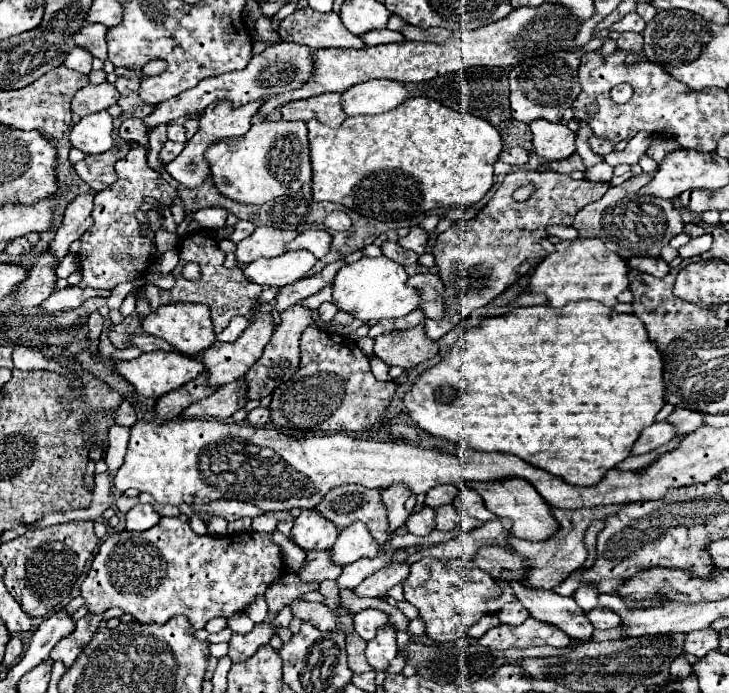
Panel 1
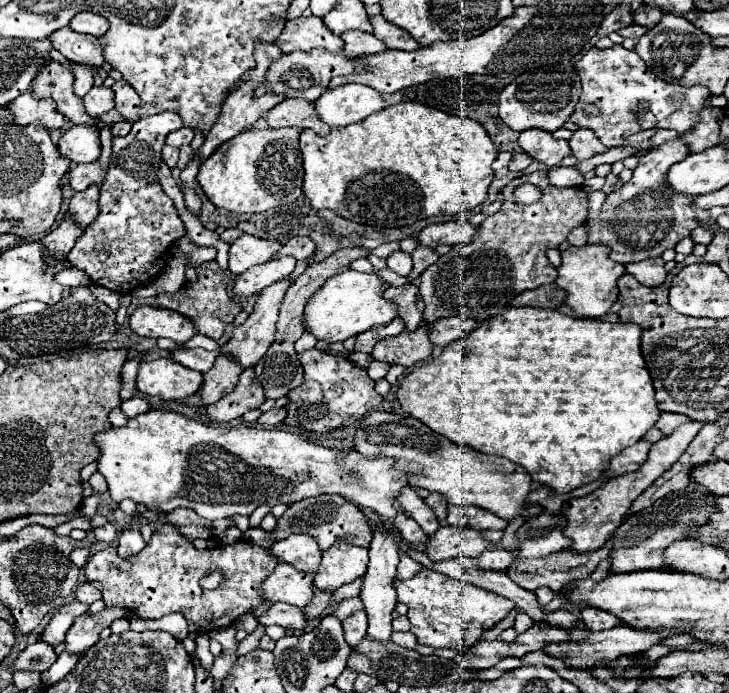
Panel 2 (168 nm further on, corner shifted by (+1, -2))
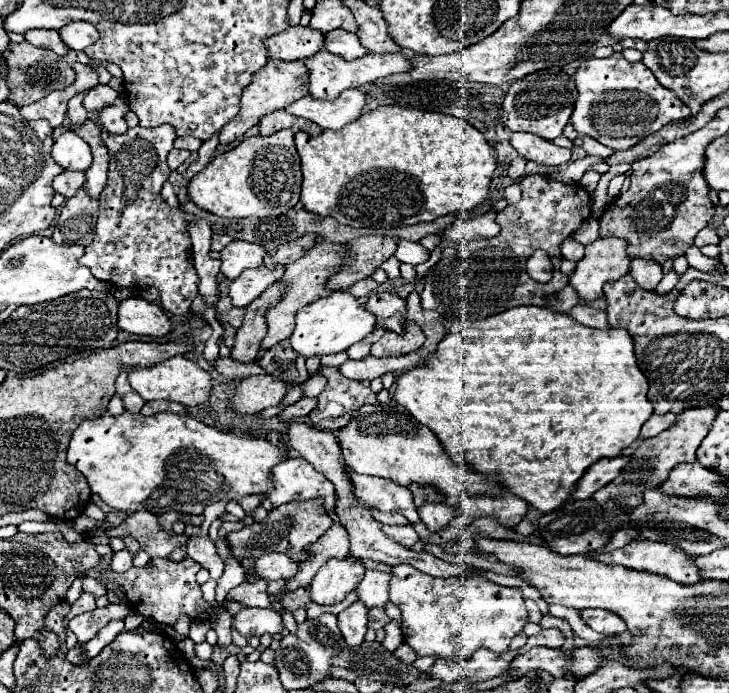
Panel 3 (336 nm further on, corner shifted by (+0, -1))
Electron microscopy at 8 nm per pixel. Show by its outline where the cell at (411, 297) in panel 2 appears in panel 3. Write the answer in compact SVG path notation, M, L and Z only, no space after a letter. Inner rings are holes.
M377 292L377 294L371 294L363 306L371 314L375 314L377 326L395 334L403 334L407 302L401 296L389 294L389 292Z

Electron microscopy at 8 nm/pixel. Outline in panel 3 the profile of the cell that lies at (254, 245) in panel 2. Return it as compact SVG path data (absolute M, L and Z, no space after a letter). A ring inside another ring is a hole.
M233 240L221 250L221 274L235 280L243 270L257 268L263 264L265 248L259 244L249 244L243 240Z

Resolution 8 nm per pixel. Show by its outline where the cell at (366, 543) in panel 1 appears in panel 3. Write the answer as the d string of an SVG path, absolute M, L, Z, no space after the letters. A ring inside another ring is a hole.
M353 556L345 558L343 562L339 562L339 560L329 560L327 564L323 564L323 566L321 566L321 570L315 574L315 578L313 578L313 580L311 580L311 584L309 584L311 600L313 600L313 602L317 602L317 604L321 604L321 606L339 604L339 602L343 602L343 600L345 600L345 596L347 596L351 590L355 590L355 588L357 588L357 584L361 582L363 574L365 574L363 564L361 564L359 560L355 560Z

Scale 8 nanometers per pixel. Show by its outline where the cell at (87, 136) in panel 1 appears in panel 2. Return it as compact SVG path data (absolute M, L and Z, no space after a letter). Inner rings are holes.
M98 123L70 127L58 141L58 151L74 163L90 163L98 159L102 151Z

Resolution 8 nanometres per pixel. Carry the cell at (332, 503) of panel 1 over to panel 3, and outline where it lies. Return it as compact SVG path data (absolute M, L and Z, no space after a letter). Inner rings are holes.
M299 500L299 502L289 502L279 508L273 508L263 522L253 522L249 526L243 526L237 532L227 534L227 544L231 550L231 556L235 560L245 560L245 558L259 558L267 552L283 552L291 560L303 560L307 558L305 548L313 544L317 538L321 538L327 532L327 526L331 526L331 518L327 518L327 512L319 502L315 500Z

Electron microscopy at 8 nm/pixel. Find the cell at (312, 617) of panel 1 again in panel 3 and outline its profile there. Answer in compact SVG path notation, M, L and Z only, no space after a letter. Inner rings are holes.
M243 608L233 616L231 628L235 628L243 638L251 638L263 634L275 636L281 632L283 624L281 614L275 614L271 608Z

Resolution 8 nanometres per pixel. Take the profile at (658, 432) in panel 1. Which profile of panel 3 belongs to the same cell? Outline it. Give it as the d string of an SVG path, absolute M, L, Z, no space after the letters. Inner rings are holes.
M623 456L599 460L595 466L591 466L591 470L587 470L587 474L583 474L583 478L579 478L577 488L571 494L571 498L575 498L575 500L591 498L599 488L609 484L627 462L629 462L629 458L623 458Z

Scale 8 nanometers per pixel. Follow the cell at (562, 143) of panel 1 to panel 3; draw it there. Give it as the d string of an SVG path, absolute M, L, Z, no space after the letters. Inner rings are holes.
M515 132L511 134L511 144L523 156L525 160L533 160L537 164L545 166L561 166L571 160L571 150L555 146L553 142L547 142L535 134Z

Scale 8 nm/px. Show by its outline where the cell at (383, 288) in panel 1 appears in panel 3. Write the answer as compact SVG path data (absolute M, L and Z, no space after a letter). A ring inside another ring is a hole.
M335 290L331 296L327 296L323 300L319 298L317 302L301 308L295 314L295 322L297 324L295 324L295 330L289 338L289 342L291 342L293 350L303 358L345 352L349 346L353 346L355 342L365 338L375 328L375 316L367 314L367 310L363 310L363 306L357 302L357 298L347 294L345 290Z

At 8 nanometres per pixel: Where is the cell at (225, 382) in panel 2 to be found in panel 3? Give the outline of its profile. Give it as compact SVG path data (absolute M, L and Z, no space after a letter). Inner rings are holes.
M277 282L265 290L255 302L247 306L241 328L235 336L235 346L231 348L231 358L237 362L255 362L255 356L261 348L261 340L267 334L267 310L271 310L283 298L283 286Z

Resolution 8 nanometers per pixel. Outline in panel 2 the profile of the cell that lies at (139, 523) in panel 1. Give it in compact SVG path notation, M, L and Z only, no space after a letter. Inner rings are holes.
M140 513L134 515L128 529L124 529L120 533L118 555L134 555L134 553L140 553L146 547L146 541L144 541L144 537L140 533L140 519L142 519Z

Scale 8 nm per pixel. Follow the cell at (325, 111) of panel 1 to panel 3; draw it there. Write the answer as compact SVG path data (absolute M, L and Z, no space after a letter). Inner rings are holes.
M275 110L267 116L261 118L259 122L259 134L261 136L271 136L283 128L293 128L293 130L303 130L311 136L319 136L323 130L319 126L315 126L313 122L307 122L305 118L295 118L293 114L287 114L285 110Z

